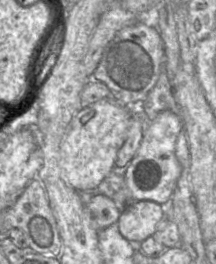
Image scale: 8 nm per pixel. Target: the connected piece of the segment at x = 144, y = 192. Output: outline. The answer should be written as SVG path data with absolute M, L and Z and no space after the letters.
M163 111L147 123L140 146L125 172L125 182L132 201L148 200L162 206L169 204L176 183L183 174L175 155L177 137L182 130L181 117L171 111Z

